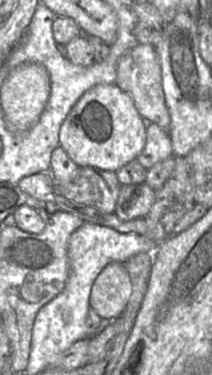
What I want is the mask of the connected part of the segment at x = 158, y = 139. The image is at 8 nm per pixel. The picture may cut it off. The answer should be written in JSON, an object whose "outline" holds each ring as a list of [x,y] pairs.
{"outline":[[[155,123],[147,124],[146,143],[135,160],[148,170],[171,156],[173,156],[173,148],[169,133]]]}

